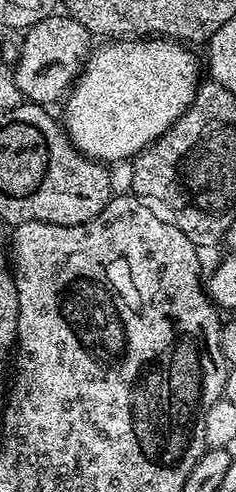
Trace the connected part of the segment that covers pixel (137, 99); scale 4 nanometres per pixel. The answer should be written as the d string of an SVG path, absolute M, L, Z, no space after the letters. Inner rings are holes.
M124 37L108 42L108 47L103 47L100 51L92 50L88 54L82 68L82 74L76 78L73 86L70 88L69 94L66 96L65 102L62 104L63 115L62 122L65 124L67 135L71 138L75 148L81 154L86 155L89 159L102 161L104 164L112 165L118 159L134 160L140 151L144 151L155 143L172 125L189 109L189 105L195 99L195 93L199 89L201 76L199 76L199 63L195 60L195 55L191 52L190 46L184 45L182 42L176 41L171 37Z

